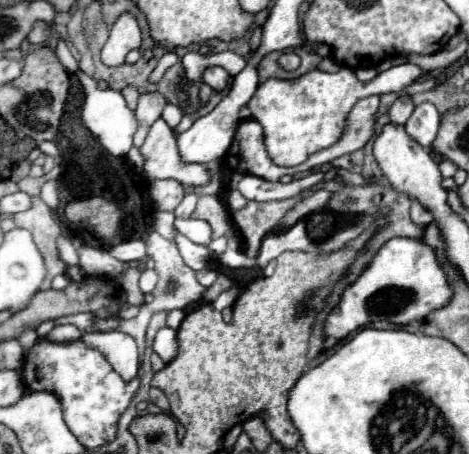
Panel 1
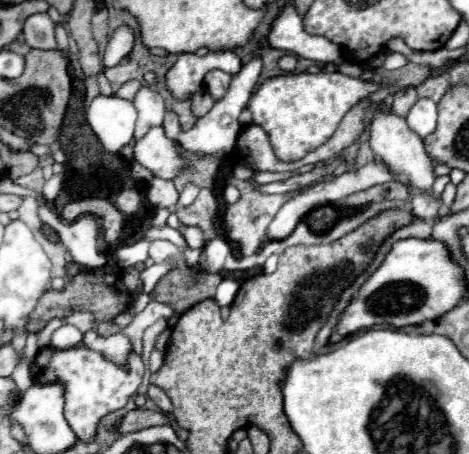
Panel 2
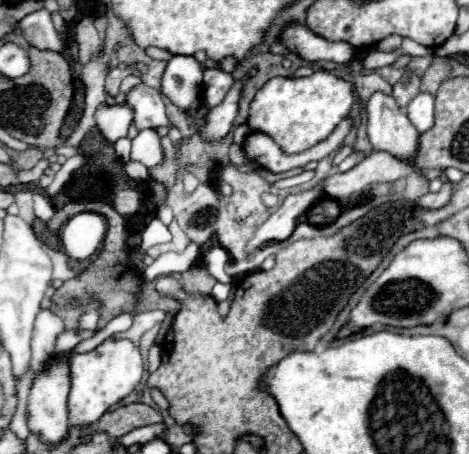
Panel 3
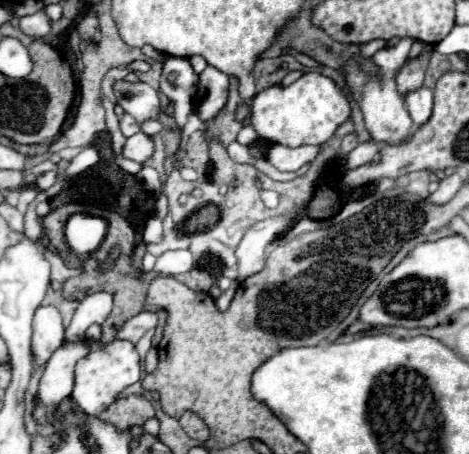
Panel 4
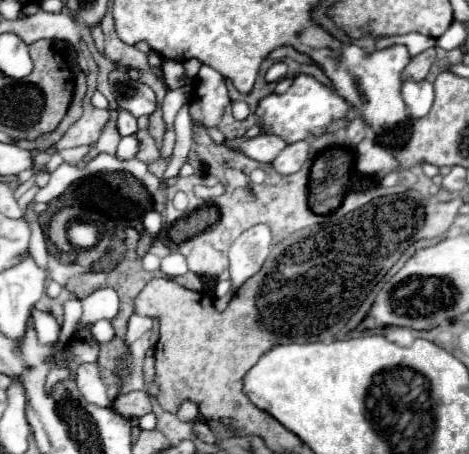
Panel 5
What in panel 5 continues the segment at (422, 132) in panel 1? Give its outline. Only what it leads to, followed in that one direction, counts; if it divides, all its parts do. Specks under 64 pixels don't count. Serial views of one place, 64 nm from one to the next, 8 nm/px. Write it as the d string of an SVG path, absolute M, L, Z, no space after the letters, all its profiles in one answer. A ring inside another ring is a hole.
M408 80L402 84L402 98L410 110L410 118L418 120L430 112L434 102L434 88L428 80L422 82Z

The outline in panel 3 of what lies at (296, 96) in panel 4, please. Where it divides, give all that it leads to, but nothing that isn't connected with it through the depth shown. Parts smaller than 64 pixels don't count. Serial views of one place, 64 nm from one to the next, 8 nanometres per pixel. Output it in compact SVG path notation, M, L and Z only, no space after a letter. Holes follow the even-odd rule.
M318 70L306 78L272 78L254 96L250 104L248 126L252 130L266 132L282 152L298 154L318 142L326 140L342 118L350 114L354 104L352 84L326 72Z

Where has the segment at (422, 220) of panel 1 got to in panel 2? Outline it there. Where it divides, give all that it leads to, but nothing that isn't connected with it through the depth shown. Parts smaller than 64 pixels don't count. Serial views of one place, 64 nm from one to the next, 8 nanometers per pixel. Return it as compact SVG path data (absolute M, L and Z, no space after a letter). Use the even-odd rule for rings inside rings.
M414 196L412 198L412 214L418 220L428 220L428 222L436 222L436 218L440 216L440 202L432 200L432 196Z

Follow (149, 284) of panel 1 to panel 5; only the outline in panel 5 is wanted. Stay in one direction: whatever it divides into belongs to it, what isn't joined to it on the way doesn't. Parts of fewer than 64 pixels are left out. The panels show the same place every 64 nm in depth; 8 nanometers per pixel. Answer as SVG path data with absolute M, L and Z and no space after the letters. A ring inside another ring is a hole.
M172 252L172 254L168 254L166 258L162 258L160 270L162 270L168 278L186 274L186 272L188 272L188 260L186 260L186 256L182 256L180 252Z

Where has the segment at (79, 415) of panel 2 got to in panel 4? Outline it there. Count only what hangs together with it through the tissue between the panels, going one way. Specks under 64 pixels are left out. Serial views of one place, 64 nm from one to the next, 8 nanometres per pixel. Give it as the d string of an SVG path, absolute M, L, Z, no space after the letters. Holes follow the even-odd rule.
M112 340L100 348L94 348L86 358L76 362L76 380L72 390L72 400L88 416L100 416L116 398L134 382L140 380L140 356L136 346L128 340Z

